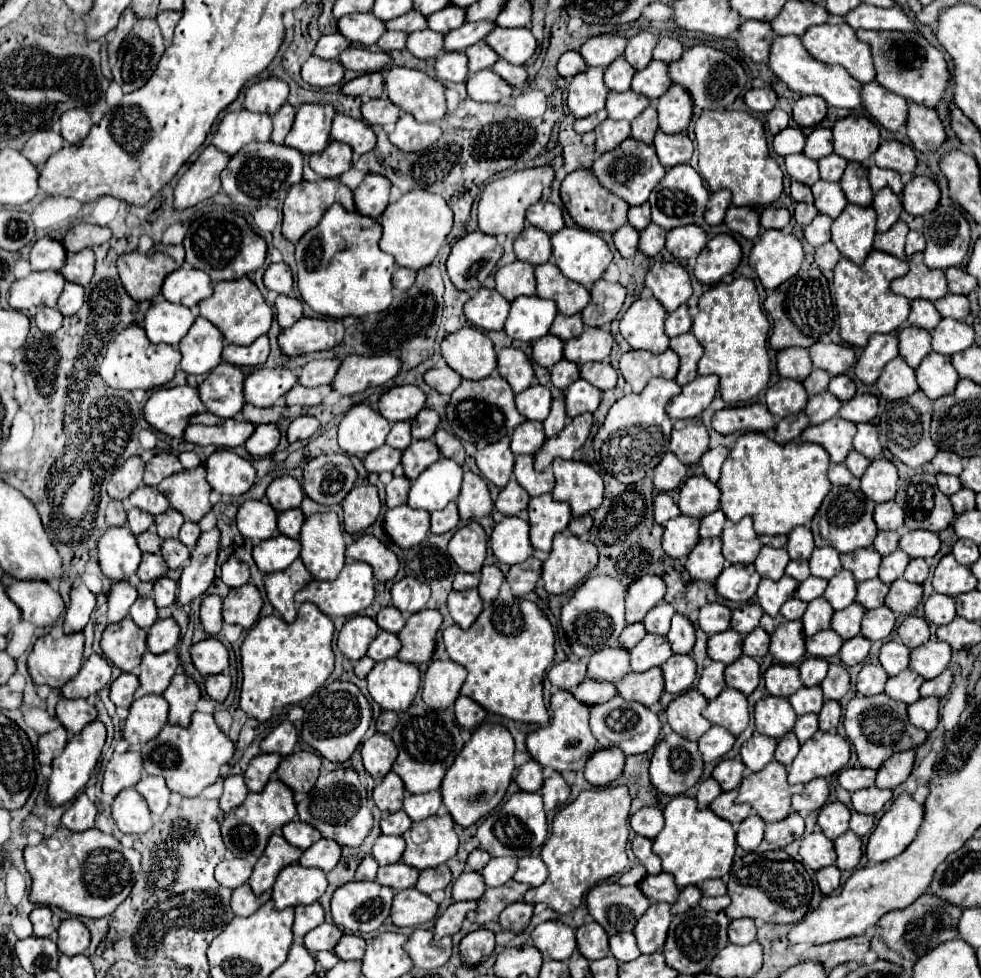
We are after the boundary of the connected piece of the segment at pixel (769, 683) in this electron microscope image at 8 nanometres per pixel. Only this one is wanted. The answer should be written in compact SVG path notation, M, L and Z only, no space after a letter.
M776 663L768 667L768 671L764 673L764 681L766 681L766 691L770 695L780 695L780 697L790 697L802 687L798 667L794 665Z

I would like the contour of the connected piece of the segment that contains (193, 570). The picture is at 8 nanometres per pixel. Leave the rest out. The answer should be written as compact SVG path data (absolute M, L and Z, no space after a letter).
M218 527L200 535L190 555L190 563L182 569L180 597L178 597L180 605L202 595L212 585L218 549L220 549L220 529Z

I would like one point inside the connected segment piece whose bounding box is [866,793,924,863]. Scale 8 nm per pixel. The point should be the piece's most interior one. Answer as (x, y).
(899, 825)

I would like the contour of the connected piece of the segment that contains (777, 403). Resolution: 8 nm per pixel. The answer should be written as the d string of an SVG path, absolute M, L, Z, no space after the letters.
M780 379L766 393L768 411L776 419L782 419L786 415L794 415L794 413L804 411L806 403L808 403L806 389L802 387L800 381L792 381L792 379Z

